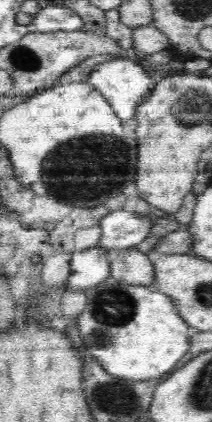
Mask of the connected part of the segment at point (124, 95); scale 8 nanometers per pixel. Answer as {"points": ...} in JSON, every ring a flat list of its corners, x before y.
{"points":[[130,54,96,65,86,82,106,96,112,111,124,121,136,115,138,103,149,95,152,83,142,67,130,61]]}

